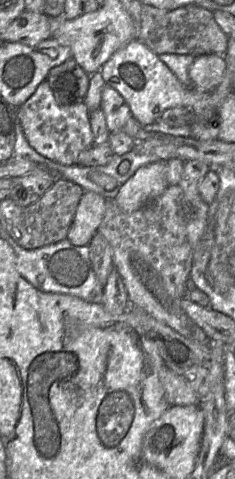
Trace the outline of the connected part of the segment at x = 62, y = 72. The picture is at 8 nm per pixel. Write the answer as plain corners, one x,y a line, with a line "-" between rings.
73,59
51,68
47,82
60,105
83,103
89,88
88,75

